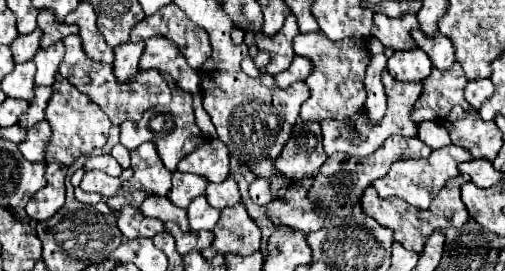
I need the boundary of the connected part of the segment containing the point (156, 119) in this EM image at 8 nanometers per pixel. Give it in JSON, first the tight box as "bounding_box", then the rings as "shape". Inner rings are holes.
{"bounding_box":[120,90,204,172],"shape":[[[176,90],[172,96],[172,102],[168,106],[158,106],[146,112],[142,120],[138,122],[126,122],[120,126],[120,144],[124,144],[128,150],[136,150],[144,142],[154,142],[158,148],[158,154],[164,162],[164,166],[174,172],[178,162],[194,152],[200,144],[204,144],[204,136],[200,128],[194,122],[194,112],[192,112],[192,96],[184,90]]]}

